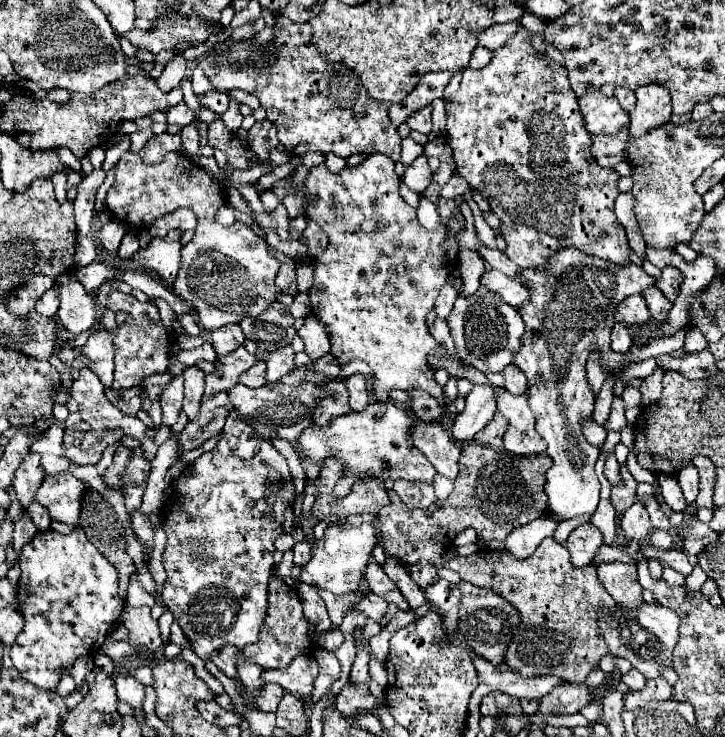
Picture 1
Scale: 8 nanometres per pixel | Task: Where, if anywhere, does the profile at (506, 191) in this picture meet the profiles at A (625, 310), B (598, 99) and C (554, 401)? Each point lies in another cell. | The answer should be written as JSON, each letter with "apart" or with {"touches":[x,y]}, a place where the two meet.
{"A":"apart","B":{"touches":[582,118]},"C":{"touches":[579,249]}}

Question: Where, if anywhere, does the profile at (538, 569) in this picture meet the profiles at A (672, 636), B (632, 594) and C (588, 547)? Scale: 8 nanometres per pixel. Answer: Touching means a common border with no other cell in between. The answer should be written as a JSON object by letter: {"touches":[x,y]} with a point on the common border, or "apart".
{"A":{"touches":[603,641]},"B":{"touches":[602,583]},"C":{"touches":[571,562]}}

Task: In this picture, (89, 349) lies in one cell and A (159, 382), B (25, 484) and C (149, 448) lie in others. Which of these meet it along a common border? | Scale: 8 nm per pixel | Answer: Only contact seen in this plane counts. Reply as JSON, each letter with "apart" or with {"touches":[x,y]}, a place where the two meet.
{"A":"apart","B":"apart","C":{"touches":[96,376]}}

